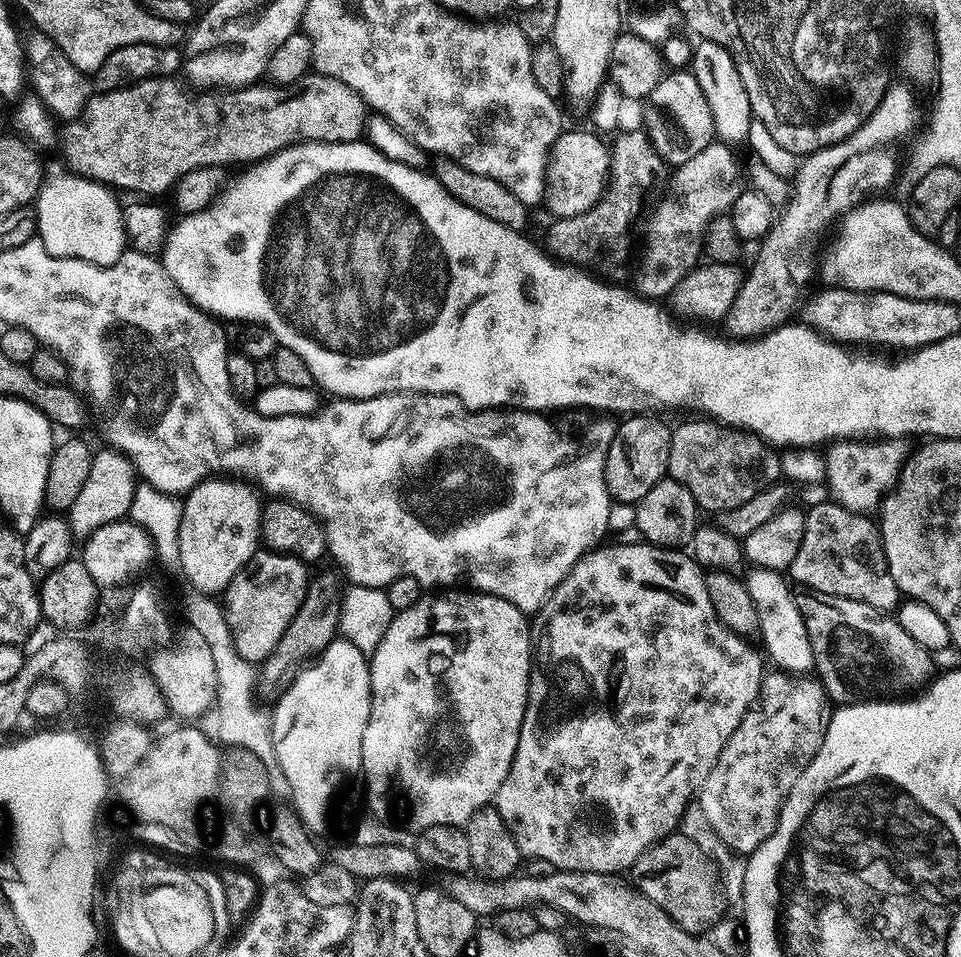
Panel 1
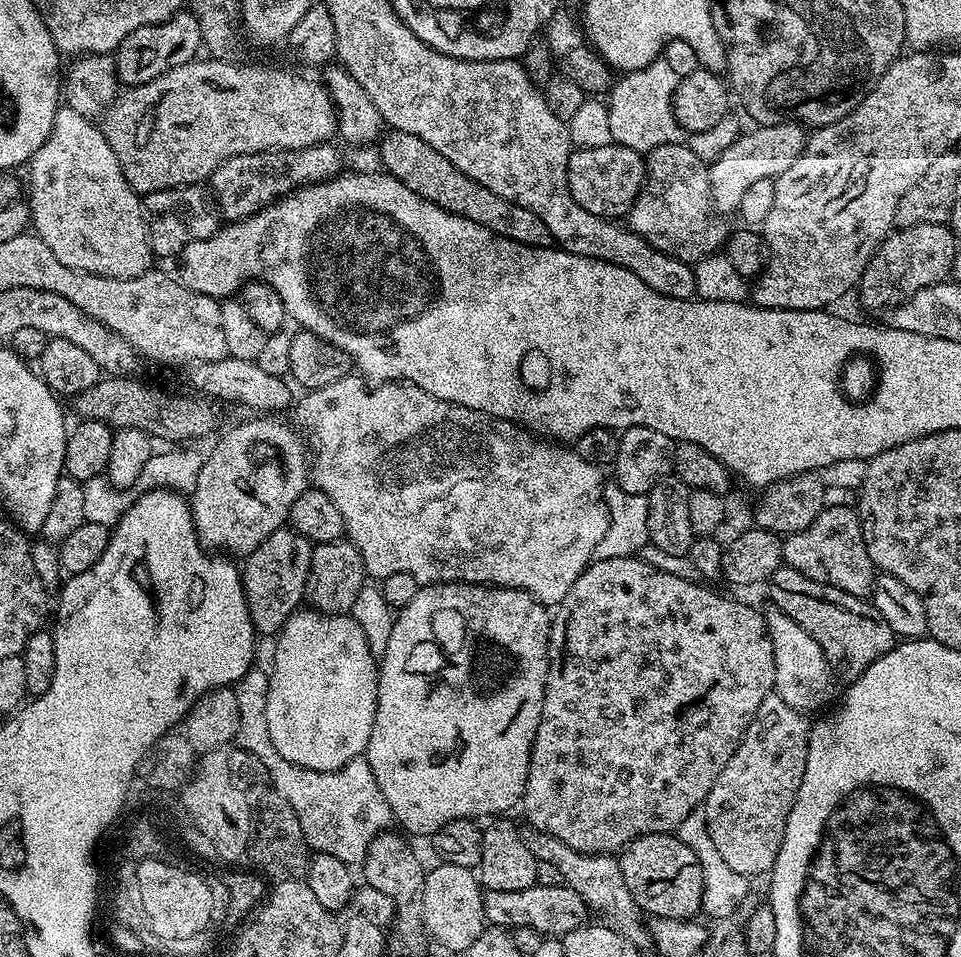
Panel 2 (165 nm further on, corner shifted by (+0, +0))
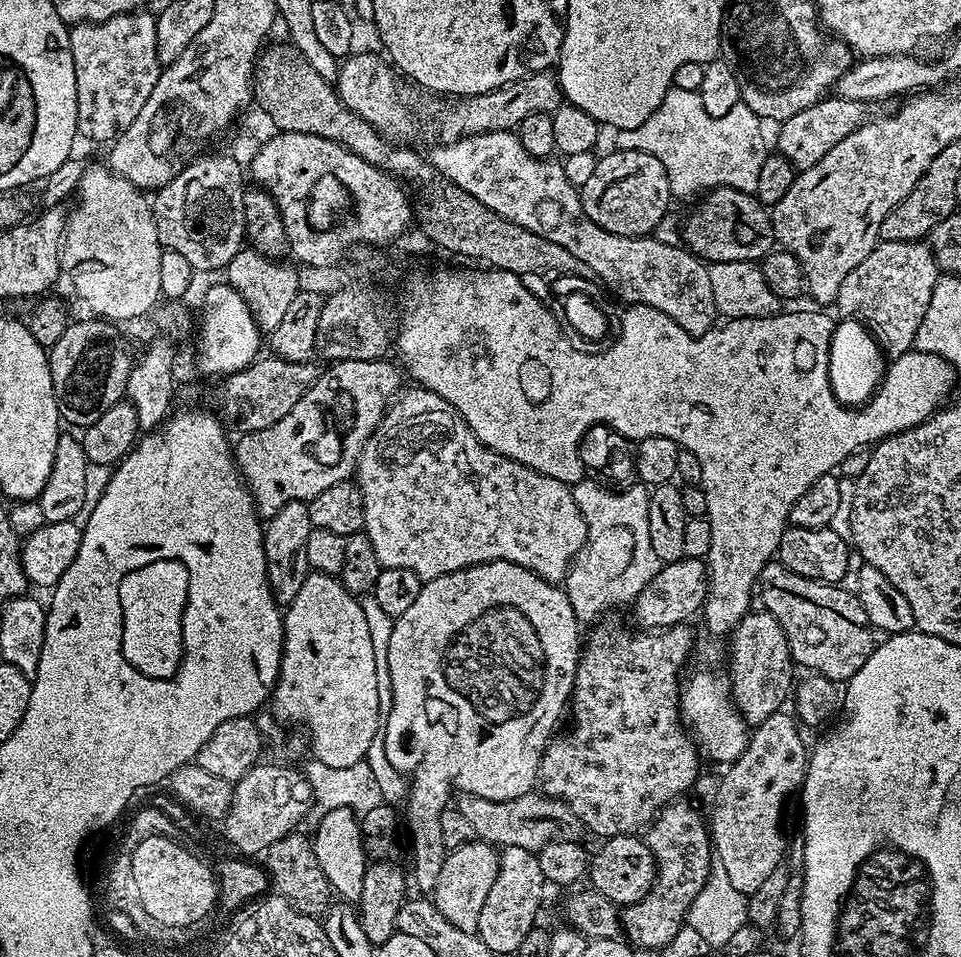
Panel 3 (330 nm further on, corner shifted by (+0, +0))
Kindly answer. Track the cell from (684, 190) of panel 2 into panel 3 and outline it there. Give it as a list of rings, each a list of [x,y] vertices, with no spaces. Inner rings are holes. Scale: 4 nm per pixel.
[[[714,188],[700,202],[684,224],[683,243],[689,252],[701,260],[708,264],[747,260],[759,262],[777,247],[771,211],[753,193],[733,188]]]

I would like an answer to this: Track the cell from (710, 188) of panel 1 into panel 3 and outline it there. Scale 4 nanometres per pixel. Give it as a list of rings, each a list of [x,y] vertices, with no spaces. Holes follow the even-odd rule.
[[[836,94],[829,95],[823,100],[814,102],[814,106],[806,106],[806,110],[798,110],[789,120],[779,125],[780,137],[776,144],[779,155],[788,159],[797,170],[803,170],[814,166],[814,162],[822,162],[827,152],[838,146],[846,134],[854,134],[869,119],[869,105],[862,101],[850,101],[841,99]]]

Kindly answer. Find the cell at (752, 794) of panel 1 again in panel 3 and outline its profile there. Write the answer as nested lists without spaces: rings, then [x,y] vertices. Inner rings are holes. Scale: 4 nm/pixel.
[[[781,710],[775,712],[774,714],[770,714],[770,718],[766,718],[760,724],[755,725],[751,729],[748,745],[746,746],[746,750],[742,750],[742,754],[736,760],[733,760],[731,764],[727,765],[726,771],[728,773],[723,773],[720,776],[720,785],[718,786],[718,794],[716,795],[716,799],[712,801],[710,805],[710,811],[712,811],[712,822],[710,818],[710,835],[712,838],[712,847],[714,849],[715,859],[722,866],[722,870],[726,870],[726,875],[730,878],[730,883],[734,886],[734,890],[738,890],[739,892],[743,892],[745,894],[749,894],[751,892],[756,891],[758,886],[761,885],[763,881],[774,870],[783,865],[785,863],[784,859],[784,828],[780,823],[784,820],[784,803],[788,800],[788,795],[795,793],[797,789],[801,787],[804,783],[804,769],[808,766],[808,758],[810,755],[809,749],[804,748],[804,740],[800,737],[800,731],[802,731],[801,725],[797,723],[795,719],[791,715],[787,716],[787,711]]]

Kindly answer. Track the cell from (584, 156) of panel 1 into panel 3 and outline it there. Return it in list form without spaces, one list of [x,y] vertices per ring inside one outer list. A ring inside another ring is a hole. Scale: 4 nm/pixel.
[[[612,150],[609,156],[601,155],[594,166],[594,174],[590,174],[589,180],[578,191],[590,222],[598,222],[598,226],[602,226],[602,230],[610,230],[610,234],[623,236],[653,235],[668,212],[668,203],[674,200],[662,162],[658,162],[654,154],[638,150]]]

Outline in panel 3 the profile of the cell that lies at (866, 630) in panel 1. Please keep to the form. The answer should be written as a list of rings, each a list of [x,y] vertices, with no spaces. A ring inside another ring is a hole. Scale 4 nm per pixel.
[[[769,562],[760,572],[758,581],[758,600],[762,603],[763,611],[769,612],[782,626],[788,639],[790,654],[797,665],[804,670],[811,670],[833,682],[847,682],[870,658],[878,643],[877,633],[866,618],[866,610],[862,610],[862,602],[855,591],[844,589],[844,586],[824,584],[821,580],[811,580],[805,576],[794,574],[786,565],[779,562]]]

